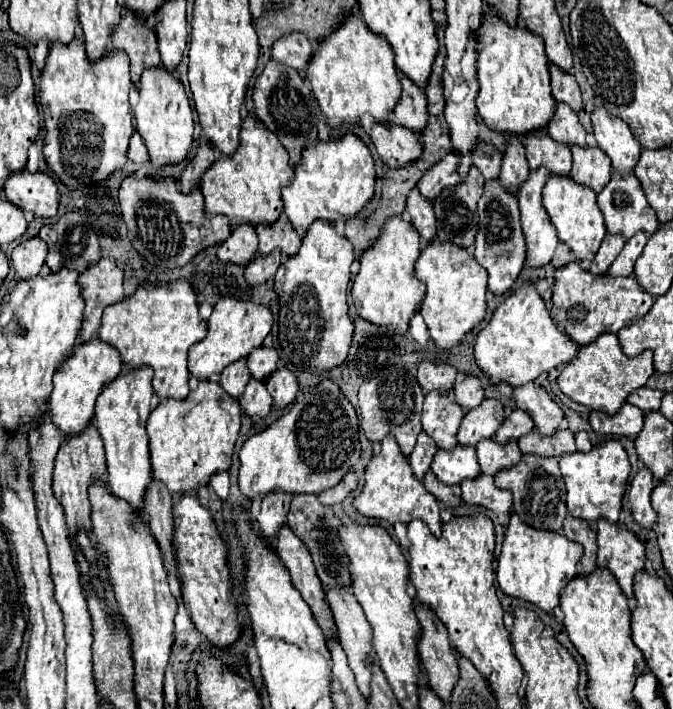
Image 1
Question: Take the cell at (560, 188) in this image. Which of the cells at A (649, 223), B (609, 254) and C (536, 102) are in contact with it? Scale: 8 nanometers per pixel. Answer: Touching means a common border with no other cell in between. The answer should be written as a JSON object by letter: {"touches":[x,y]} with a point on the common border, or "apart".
{"A":{"touches":[601,212]},"B":{"touches":[599,245]},"C":"apart"}

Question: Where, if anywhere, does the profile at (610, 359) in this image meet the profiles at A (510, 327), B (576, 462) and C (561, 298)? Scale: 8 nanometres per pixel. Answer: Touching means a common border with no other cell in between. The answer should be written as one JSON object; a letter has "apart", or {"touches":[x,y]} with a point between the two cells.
{"A":{"touches":[575,357]},"B":"apart","C":{"touches":[597,337]}}

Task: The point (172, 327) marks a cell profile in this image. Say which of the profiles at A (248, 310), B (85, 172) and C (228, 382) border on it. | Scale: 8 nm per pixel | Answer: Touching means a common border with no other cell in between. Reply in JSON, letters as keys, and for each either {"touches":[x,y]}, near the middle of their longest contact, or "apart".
{"A":{"touches":[195,343]},"B":"apart","C":"apart"}

